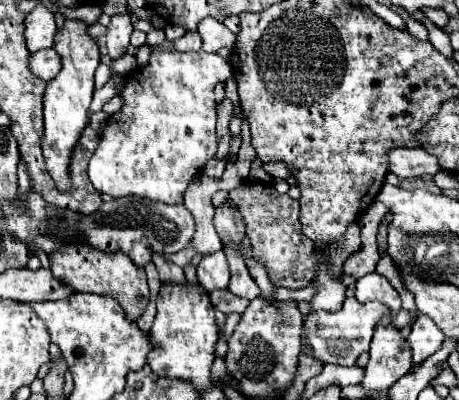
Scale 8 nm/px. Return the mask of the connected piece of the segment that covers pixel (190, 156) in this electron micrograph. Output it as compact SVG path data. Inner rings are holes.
M152 50L150 62L144 68L134 70L124 78L124 106L120 112L112 114L104 126L100 144L90 158L88 178L100 194L112 198L140 196L164 204L182 204L184 192L190 180L204 168L206 160L216 154L216 98L214 86L220 80L232 76L230 62L222 60L218 54L206 52L176 52L176 50ZM148 112L148 118L142 114Z

